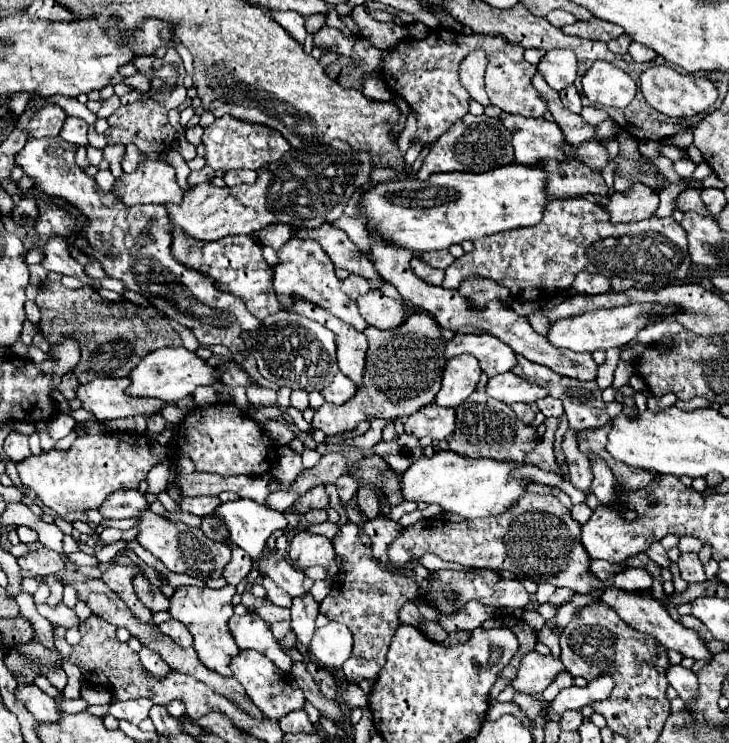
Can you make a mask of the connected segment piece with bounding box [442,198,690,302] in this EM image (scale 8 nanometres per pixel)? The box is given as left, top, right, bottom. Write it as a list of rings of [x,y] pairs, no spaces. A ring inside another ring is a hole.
[[[550,198],[540,224],[478,238],[474,242],[474,252],[456,258],[446,268],[442,286],[458,288],[466,278],[490,278],[508,288],[512,296],[520,292],[520,298],[524,296],[528,302],[542,302],[554,292],[568,290],[574,276],[582,270],[594,274],[602,272],[608,278],[634,278],[642,284],[686,278],[690,268],[688,242],[684,228],[674,218],[646,218],[618,226],[610,224],[608,218],[602,206],[586,198]]]

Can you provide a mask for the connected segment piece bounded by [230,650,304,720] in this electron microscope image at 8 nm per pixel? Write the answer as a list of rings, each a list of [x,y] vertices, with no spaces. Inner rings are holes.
[[[240,650],[230,662],[230,670],[232,670],[234,678],[244,686],[250,700],[262,710],[264,716],[278,720],[292,710],[302,710],[304,694],[302,694],[300,686],[294,682],[294,678],[290,678],[290,674],[278,670],[278,666],[274,666],[274,662],[270,662],[266,656],[258,654],[256,650]]]

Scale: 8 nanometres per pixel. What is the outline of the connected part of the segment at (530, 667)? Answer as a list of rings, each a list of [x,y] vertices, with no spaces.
[[[528,652],[522,656],[520,660],[520,668],[516,678],[510,682],[510,686],[520,692],[520,694],[542,694],[544,688],[548,686],[548,682],[552,682],[552,678],[564,670],[560,660],[554,660],[552,656],[542,656],[538,652]]]

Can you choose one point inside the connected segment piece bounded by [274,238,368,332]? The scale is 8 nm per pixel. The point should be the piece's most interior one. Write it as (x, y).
(304, 272)

